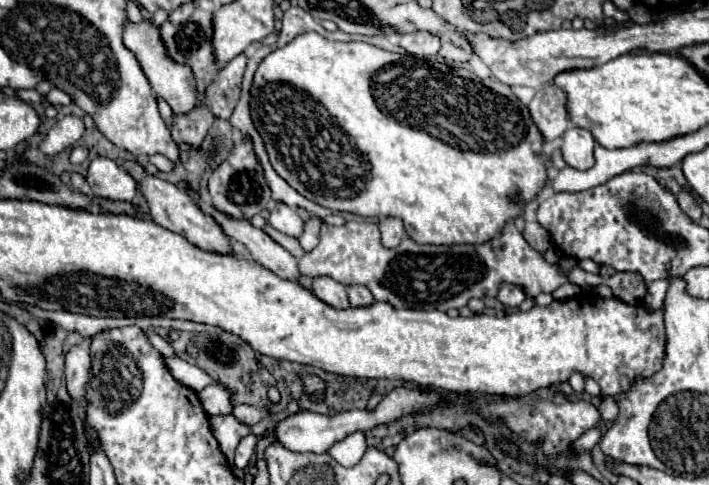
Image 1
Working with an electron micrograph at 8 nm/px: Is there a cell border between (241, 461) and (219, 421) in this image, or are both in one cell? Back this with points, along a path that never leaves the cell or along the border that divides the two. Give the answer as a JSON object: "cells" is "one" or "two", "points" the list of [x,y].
{"cells":"two","points":[[232,464],[235,458],[235,451],[238,447],[238,444],[240,443],[240,440],[248,436],[248,434],[252,433]]}

